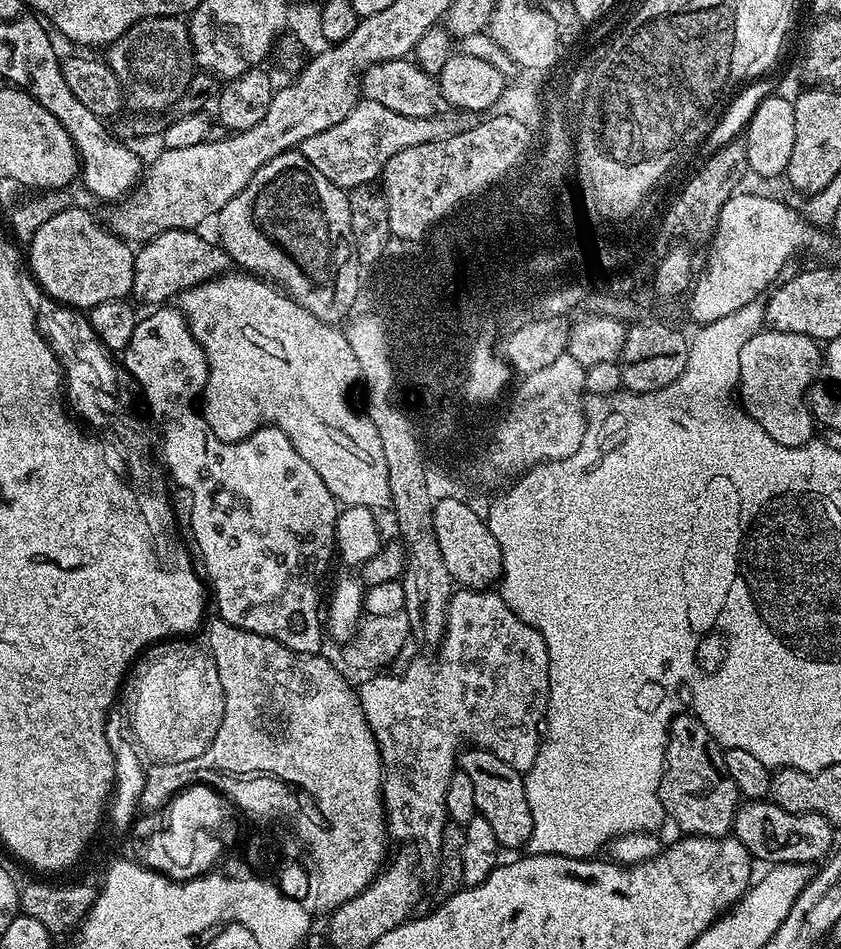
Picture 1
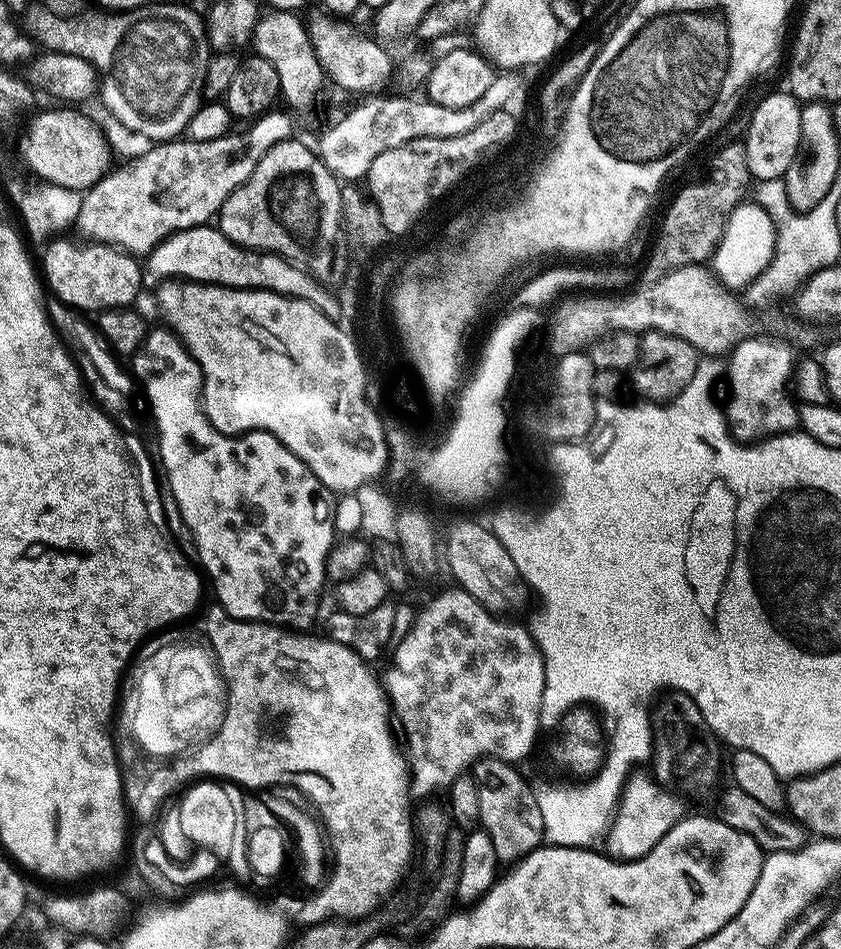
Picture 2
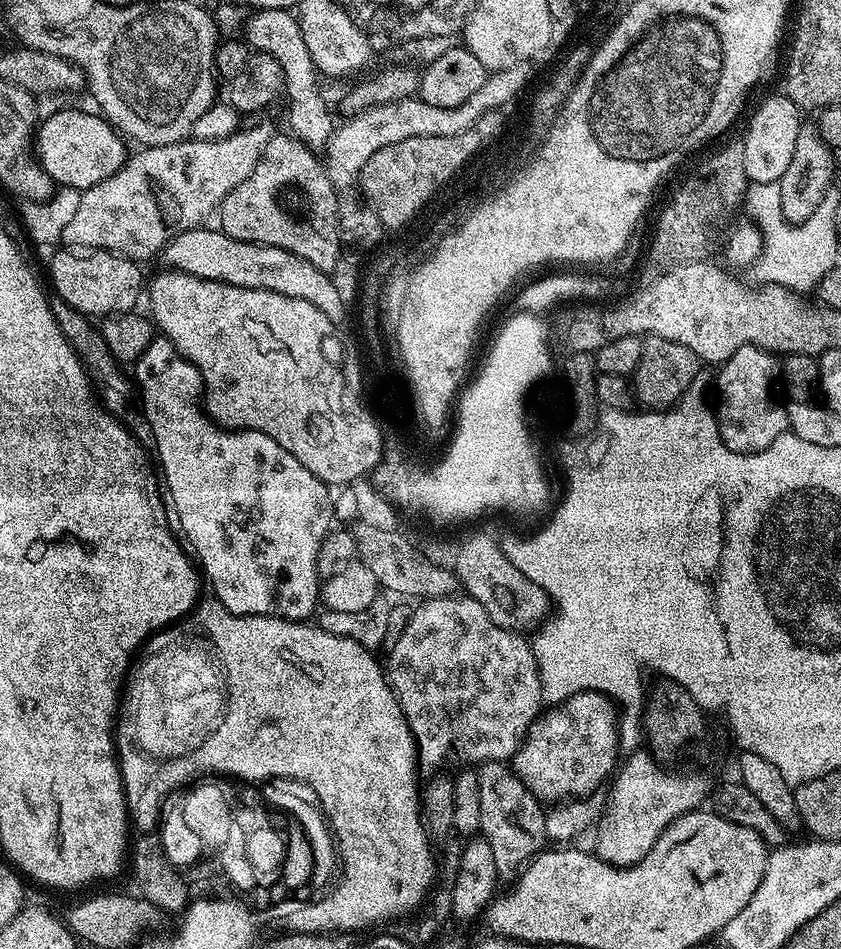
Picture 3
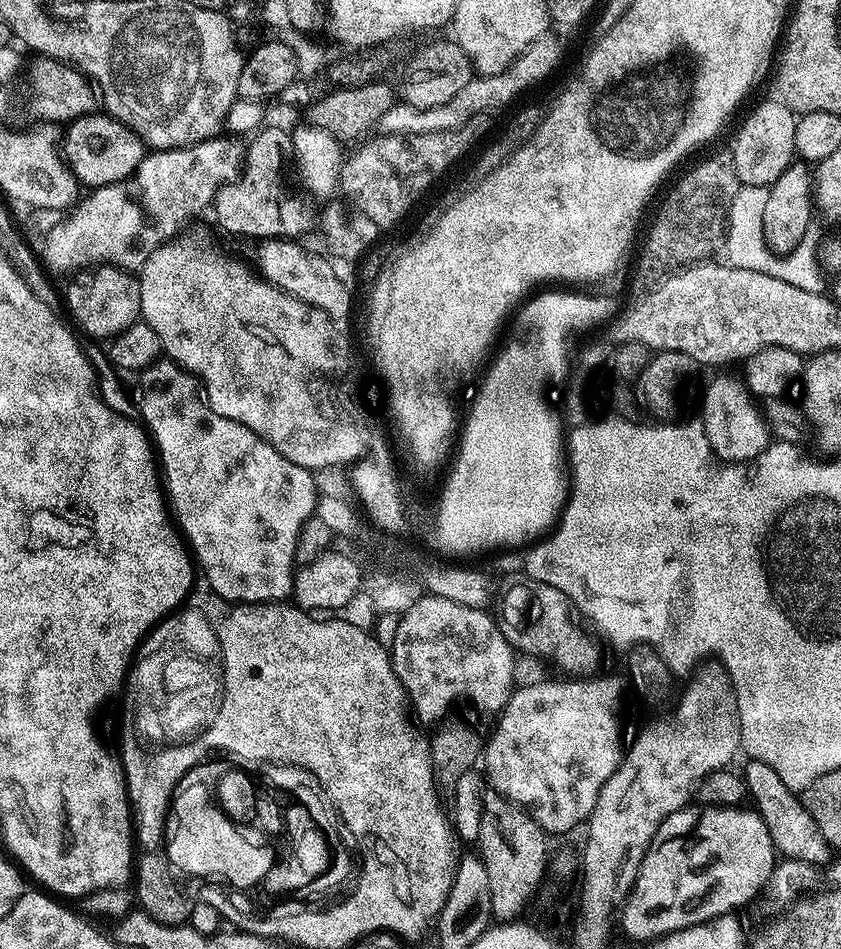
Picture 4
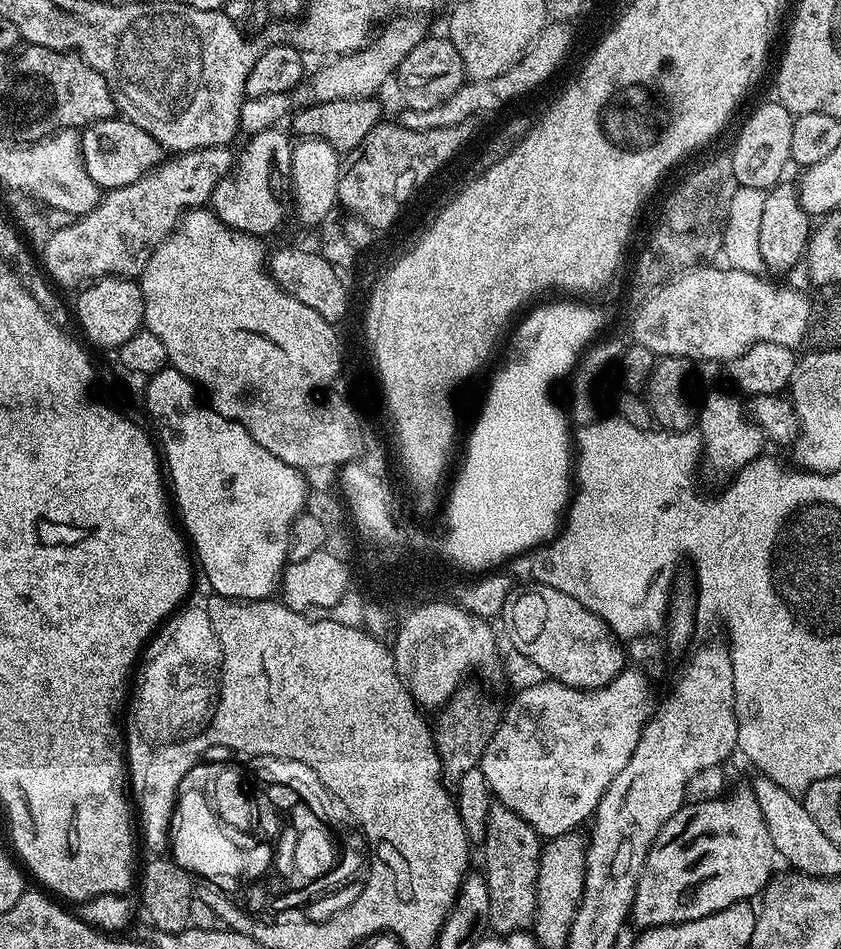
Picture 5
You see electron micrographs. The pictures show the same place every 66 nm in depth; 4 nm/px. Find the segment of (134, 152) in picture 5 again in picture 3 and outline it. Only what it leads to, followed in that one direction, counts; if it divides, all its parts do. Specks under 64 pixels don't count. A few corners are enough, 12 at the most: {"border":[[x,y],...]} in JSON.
{"border":[[103,115],[39,121],[38,163],[57,185],[92,188],[122,167]]}

